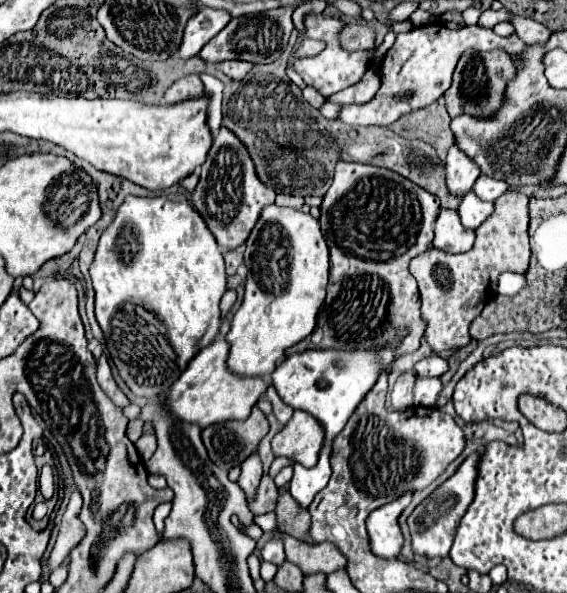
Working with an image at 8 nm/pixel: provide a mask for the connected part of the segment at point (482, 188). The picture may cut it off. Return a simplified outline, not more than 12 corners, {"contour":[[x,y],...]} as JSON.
{"contour":[[480,176],[472,192],[494,202],[506,190],[504,180]]}

